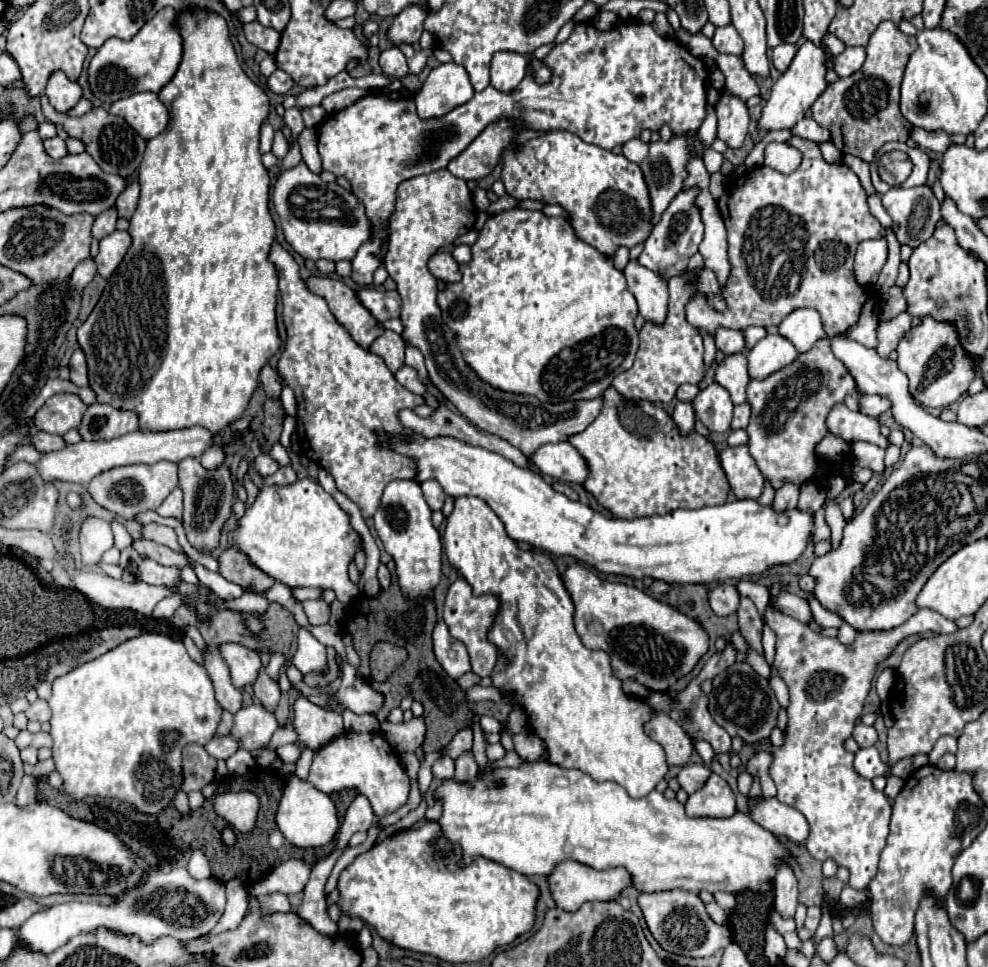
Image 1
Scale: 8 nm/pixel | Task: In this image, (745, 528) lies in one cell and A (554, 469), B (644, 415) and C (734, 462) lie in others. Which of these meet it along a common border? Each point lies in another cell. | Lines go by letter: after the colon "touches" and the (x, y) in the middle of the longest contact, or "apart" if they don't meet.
A: touches (545, 476)
B: touches (668, 512)
C: touches (745, 498)

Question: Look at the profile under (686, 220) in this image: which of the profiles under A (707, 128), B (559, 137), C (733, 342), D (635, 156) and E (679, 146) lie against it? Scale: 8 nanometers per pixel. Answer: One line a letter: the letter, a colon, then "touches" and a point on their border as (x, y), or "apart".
A: apart
B: touches (650, 234)
C: apart
D: apart
E: touches (667, 207)

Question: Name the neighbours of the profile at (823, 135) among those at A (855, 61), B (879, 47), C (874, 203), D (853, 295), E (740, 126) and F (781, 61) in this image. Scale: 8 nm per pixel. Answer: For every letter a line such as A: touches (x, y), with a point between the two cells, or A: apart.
A: apart
B: touches (821, 124)
C: apart
D: touches (806, 139)
E: apart
F: apart

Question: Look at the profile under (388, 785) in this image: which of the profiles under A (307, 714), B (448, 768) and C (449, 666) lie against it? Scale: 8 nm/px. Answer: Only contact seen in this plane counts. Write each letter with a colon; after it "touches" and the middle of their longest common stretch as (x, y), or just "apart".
A: touches (331, 741)
B: apart
C: apart

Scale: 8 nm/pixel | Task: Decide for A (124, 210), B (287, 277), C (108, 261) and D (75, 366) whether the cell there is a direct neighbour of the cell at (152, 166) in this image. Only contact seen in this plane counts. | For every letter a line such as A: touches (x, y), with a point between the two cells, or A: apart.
A: touches (139, 186)
B: touches (273, 266)
C: touches (125, 253)
D: touches (85, 362)

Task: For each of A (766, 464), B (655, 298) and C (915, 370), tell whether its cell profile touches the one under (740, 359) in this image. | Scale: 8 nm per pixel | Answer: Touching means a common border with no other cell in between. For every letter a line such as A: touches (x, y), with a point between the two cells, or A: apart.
A: touches (745, 390)
B: apart
C: apart

